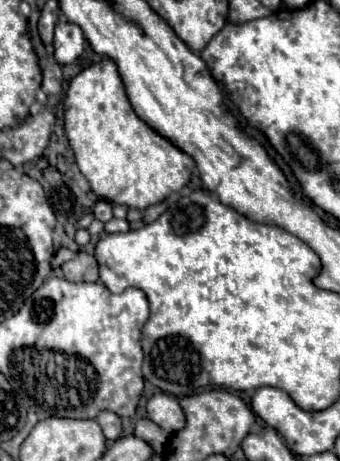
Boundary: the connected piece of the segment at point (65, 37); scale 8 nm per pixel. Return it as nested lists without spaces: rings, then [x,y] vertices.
[[[60,19],[54,31],[54,57],[58,65],[74,63],[80,57],[82,49],[84,49],[82,29],[74,23]]]

